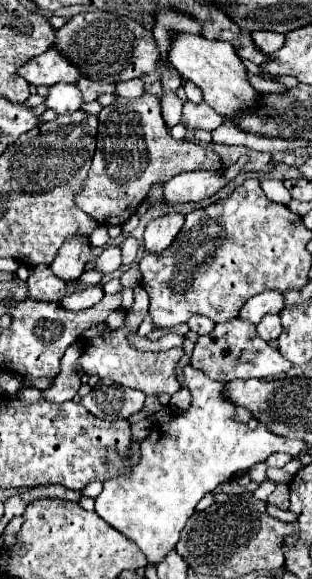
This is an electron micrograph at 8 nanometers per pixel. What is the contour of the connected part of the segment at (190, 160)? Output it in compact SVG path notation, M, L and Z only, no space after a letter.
M144 93L138 99L116 97L116 101L104 107L98 115L98 137L96 155L84 181L84 191L76 195L76 205L88 213L100 225L122 225L134 213L136 207L146 199L148 189L158 181L168 181L180 171L212 169L220 165L220 155L204 149L198 143L182 143L172 139L164 127L160 113L160 99Z

